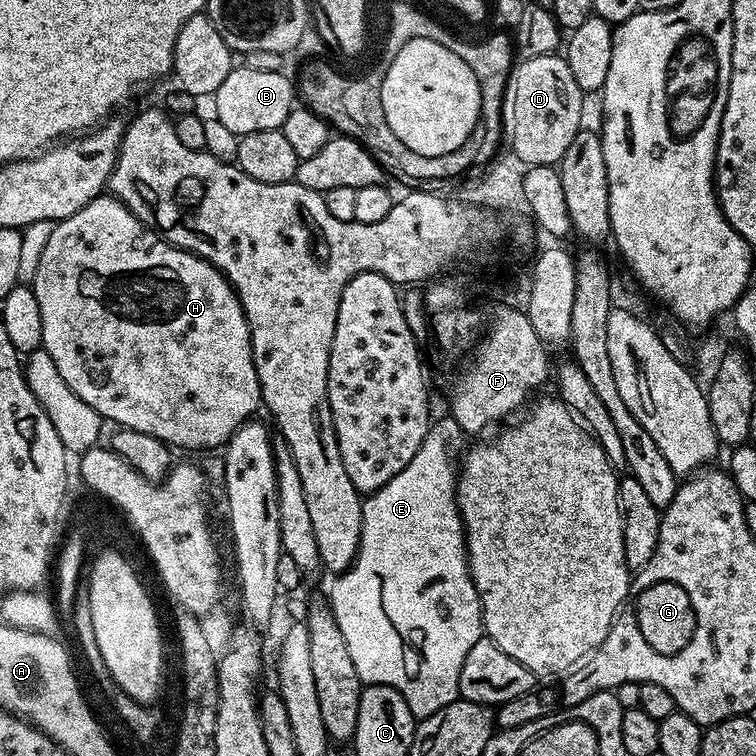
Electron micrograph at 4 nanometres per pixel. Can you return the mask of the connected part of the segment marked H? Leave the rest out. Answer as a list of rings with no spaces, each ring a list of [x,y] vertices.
[[[101,194],[92,199],[89,204],[82,206],[82,210],[78,210],[74,214],[70,214],[70,218],[59,221],[57,223],[54,234],[50,234],[50,242],[46,242],[46,251],[43,252],[42,258],[38,263],[37,273],[34,274],[34,280],[30,285],[32,292],[37,296],[38,309],[41,315],[42,322],[42,348],[47,351],[54,360],[58,371],[62,374],[62,378],[66,380],[66,385],[70,386],[74,394],[82,398],[87,406],[92,406],[98,415],[102,416],[105,421],[113,420],[113,425],[129,428],[130,430],[138,430],[142,434],[150,434],[154,438],[161,440],[163,444],[171,446],[173,449],[179,448],[217,448],[223,449],[227,445],[228,439],[235,434],[238,429],[249,420],[257,415],[256,411],[261,411],[262,401],[260,398],[260,383],[258,382],[258,374],[254,366],[254,358],[252,357],[252,343],[250,342],[250,330],[246,322],[246,314],[242,310],[240,300],[236,297],[236,291],[232,289],[230,281],[223,276],[218,269],[212,265],[209,260],[203,260],[200,256],[196,256],[192,252],[187,252],[181,248],[176,248],[167,240],[161,238],[149,225],[144,224],[139,218],[111,194]]]

